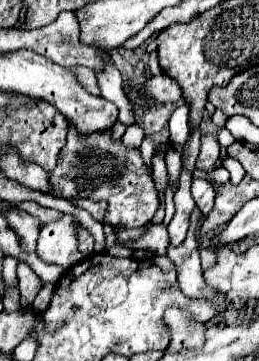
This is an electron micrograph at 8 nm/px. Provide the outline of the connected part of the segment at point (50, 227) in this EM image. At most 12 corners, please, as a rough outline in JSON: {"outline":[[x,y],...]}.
{"outline":[[62,214],[42,226],[38,256],[72,268],[78,250],[78,218]]}

